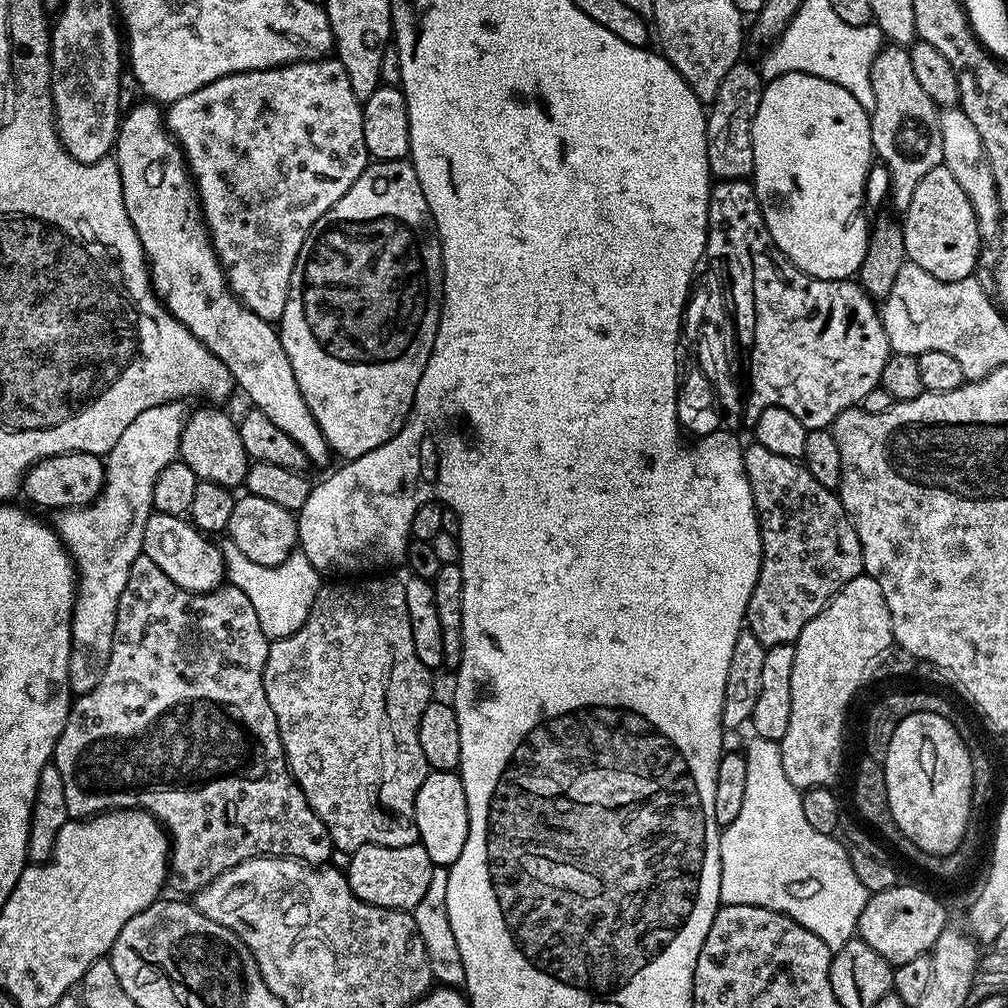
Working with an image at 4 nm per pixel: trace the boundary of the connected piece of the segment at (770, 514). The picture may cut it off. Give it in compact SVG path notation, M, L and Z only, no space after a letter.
M758 443L744 450L743 454L744 473L750 482L752 501L756 507L756 519L760 521L760 573L758 574L758 582L750 594L746 628L747 631L754 634L754 638L758 638L758 642L764 644L765 649L773 648L779 644L795 645L796 639L799 638L802 634L802 630L806 626L806 622L810 622L815 618L855 576L859 576L864 572L862 546L858 542L858 534L854 530L854 526L850 522L850 518L842 506L839 495L837 495L833 489L822 486L822 482L818 482L818 478L814 478L814 474L810 474L810 470L803 462L800 460L791 460L790 458L782 458L782 454L774 454L771 450L766 450L766 446L762 446Z

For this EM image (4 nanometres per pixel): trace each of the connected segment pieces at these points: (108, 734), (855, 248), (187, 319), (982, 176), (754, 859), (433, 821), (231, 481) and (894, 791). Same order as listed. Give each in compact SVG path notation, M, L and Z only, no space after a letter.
M143 554L134 558L134 566L130 566L130 578L126 578L126 590L122 590L122 598L118 598L110 662L106 662L106 670L102 678L98 678L98 686L73 699L66 726L62 726L62 734L56 740L54 763L66 786L69 817L98 816L102 812L114 812L118 808L140 808L149 812L160 821L170 837L167 883L173 884L178 891L189 894L199 892L226 870L252 860L255 856L282 856L303 860L305 864L313 866L327 865L331 861L328 859L332 852L334 853L332 839L324 823L314 814L310 802L306 802L306 794L302 794L302 790L296 785L296 779L292 777L292 771L288 769L288 759L284 757L282 738L278 734L278 722L266 698L264 663L268 657L269 643L268 635L262 630L262 626L258 626L258 614L254 614L250 598L246 598L242 590L221 586L203 594L187 592L182 590L182 586L170 582L170 578L166 578L166 574L162 574L162 570L158 570L158 566L150 562L150 558Z
M791 72L782 74L778 78L767 81L764 85L762 102L758 102L758 114L754 114L754 126L752 127L752 141L754 142L754 170L751 179L754 181L756 201L760 203L762 218L766 222L766 230L770 230L770 238L782 250L782 254L798 270L802 270L808 276L819 280L846 280L855 277L862 266L862 258L866 258L866 246L868 245L869 217L864 217L866 201L864 199L864 187L868 177L868 169L874 163L872 151L872 121L869 109L864 108L850 94L850 90L842 90L834 82L826 82L824 78L818 78L814 74L802 74Z
M137 102L128 112L123 113L120 130L116 134L116 146L114 149L114 159L120 177L122 178L122 202L126 206L126 214L130 218L130 222L134 226L134 230L138 234L138 242L142 242L142 250L144 258L148 262L148 275L152 277L152 291L156 293L156 297L160 303L168 309L168 313L174 318L178 318L178 322L182 322L182 326L186 326L190 330L190 334L194 334L194 338L198 338L198 342L202 342L202 346L206 346L215 356L222 361L226 366L226 370L230 370L235 387L240 388L248 395L248 400L255 411L266 414L266 418L270 418L270 422L274 422L274 426L279 426L281 430L287 434L289 438L294 438L294 442L298 442L298 446L302 446L302 452L306 454L309 463L313 466L324 466L330 458L332 459L332 451L329 444L326 442L325 435L322 434L321 427L318 426L317 419L310 412L310 408L306 405L306 398L302 394L302 390L298 390L298 378L294 378L294 366L290 366L290 358L286 358L286 350L280 341L280 333L269 321L258 318L258 314L254 314L254 310L250 310L243 302L241 302L233 293L232 288L228 284L228 279L224 276L224 271L220 265L220 259L216 256L216 252L212 248L212 237L209 236L207 228L204 226L204 214L200 210L200 195L196 192L196 185L192 183L192 173L188 170L188 163L184 161L184 151L180 149L180 145L173 140L172 135L168 133L166 127L166 116L162 111L161 105L155 102Z
M958 106L941 111L940 125L942 126L942 158L944 159L942 167L950 170L958 186L966 190L966 198L970 198L970 206L974 206L981 241L995 241L1000 234L1002 209L1000 196L996 193L992 167L982 142L982 134L978 134L974 122L970 122L970 118L966 118L966 114Z
M753 735L751 739L748 748L743 749L746 758L746 798L742 801L742 810L739 812L738 818L734 818L734 822L730 822L730 826L720 833L720 903L721 905L762 906L775 912L781 912L794 918L802 926L806 926L806 930L818 934L818 938L822 938L822 942L826 942L826 946L831 952L842 950L842 946L846 946L846 942L850 942L857 935L862 910L866 906L870 893L866 890L866 886L862 886L862 882L858 882L858 874L854 874L854 866L848 857L849 849L843 848L836 841L835 835L818 834L818 830L814 830L814 826L810 826L810 822L806 822L806 814L802 814L801 789L795 788L790 782L790 778L786 778L786 770L782 770L782 754L779 743L758 735Z
M429 771L426 782L418 790L416 799L416 825L420 839L436 866L451 866L462 854L468 837L468 799L464 783L456 772Z
M208 406L212 408L200 408L197 412L189 411L184 421L184 429L182 430L182 438L180 439L180 454L179 459L184 461L186 466L190 466L190 470L194 470L197 480L205 480L206 482L214 482L218 486L229 490L236 490L236 487L243 485L247 478L247 472L250 465L250 457L246 454L246 446L242 446L242 438L240 437L240 430L235 419L231 420L226 413L223 412L223 407L220 406Z
M918 712L903 718L890 738L883 765L890 814L900 833L929 856L944 856L955 851L968 832L968 819L974 812L974 805L970 754L951 722L936 713Z

